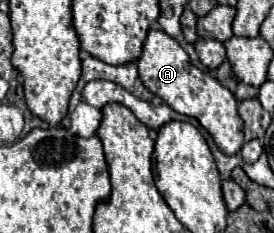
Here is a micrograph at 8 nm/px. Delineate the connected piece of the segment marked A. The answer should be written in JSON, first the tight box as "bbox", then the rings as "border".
{"bbox":[137,30,243,156],"border":[[[149,30],[147,40],[143,44],[143,54],[137,60],[139,78],[147,90],[155,96],[161,96],[175,112],[185,116],[195,116],[199,124],[213,136],[217,146],[227,154],[233,156],[243,146],[243,122],[237,114],[237,100],[235,96],[225,90],[209,72],[199,70],[189,62],[187,52],[173,42],[163,30]]]}

